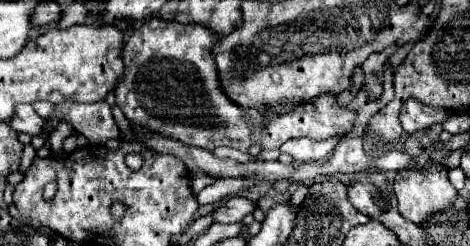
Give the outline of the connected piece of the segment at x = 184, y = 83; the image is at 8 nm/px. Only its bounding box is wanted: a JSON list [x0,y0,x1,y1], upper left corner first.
[114,18,356,152]

